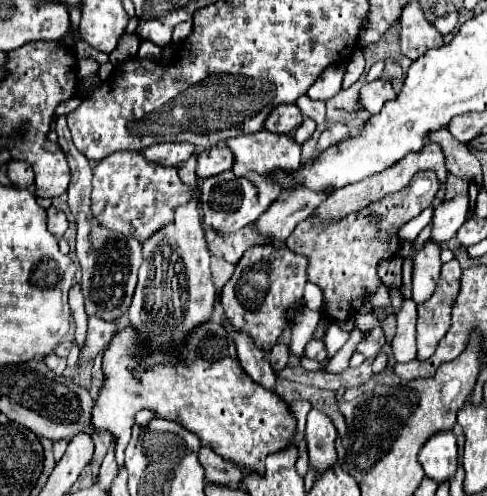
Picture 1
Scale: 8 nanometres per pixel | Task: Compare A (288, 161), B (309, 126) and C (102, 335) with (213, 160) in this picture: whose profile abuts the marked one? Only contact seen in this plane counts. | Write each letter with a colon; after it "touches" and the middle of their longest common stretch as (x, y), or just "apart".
A: touches (231, 153)
B: apart
C: apart

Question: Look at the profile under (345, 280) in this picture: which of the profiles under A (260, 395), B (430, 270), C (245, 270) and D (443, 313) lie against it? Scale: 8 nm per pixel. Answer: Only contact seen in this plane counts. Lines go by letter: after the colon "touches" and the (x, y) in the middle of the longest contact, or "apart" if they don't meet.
A: apart
B: touches (399, 248)
C: touches (304, 256)
D: apart

